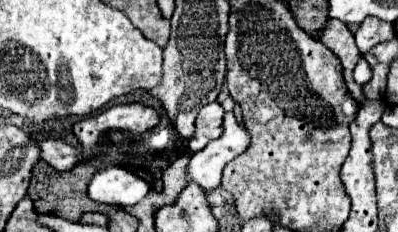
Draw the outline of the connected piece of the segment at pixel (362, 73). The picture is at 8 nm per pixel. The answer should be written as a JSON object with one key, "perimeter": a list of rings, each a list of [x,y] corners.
{"perimeter":[[[361,59],[361,61],[357,63],[357,67],[355,67],[355,81],[357,81],[359,85],[369,83],[369,79],[371,79],[371,69],[369,69],[367,65],[369,65],[369,63],[365,63],[365,59]]]}

